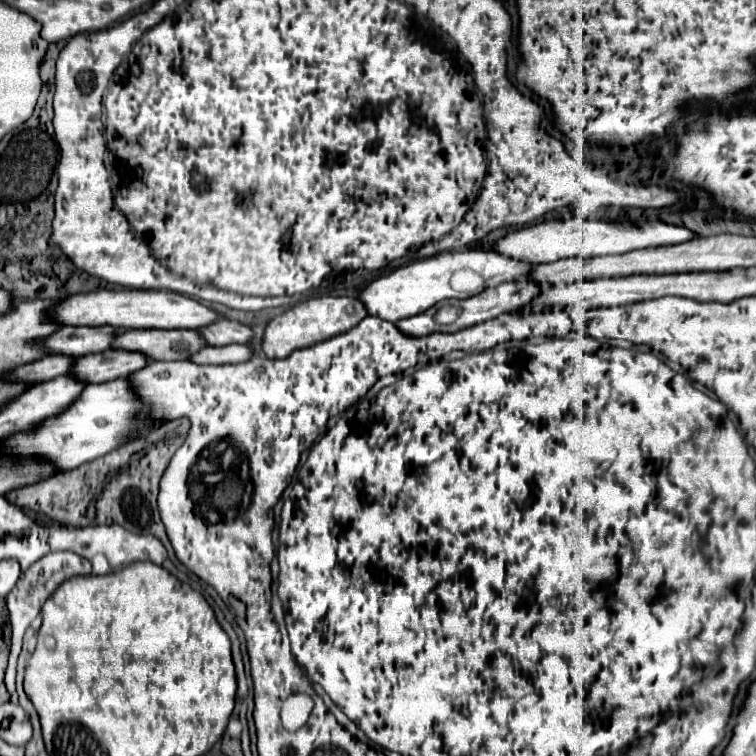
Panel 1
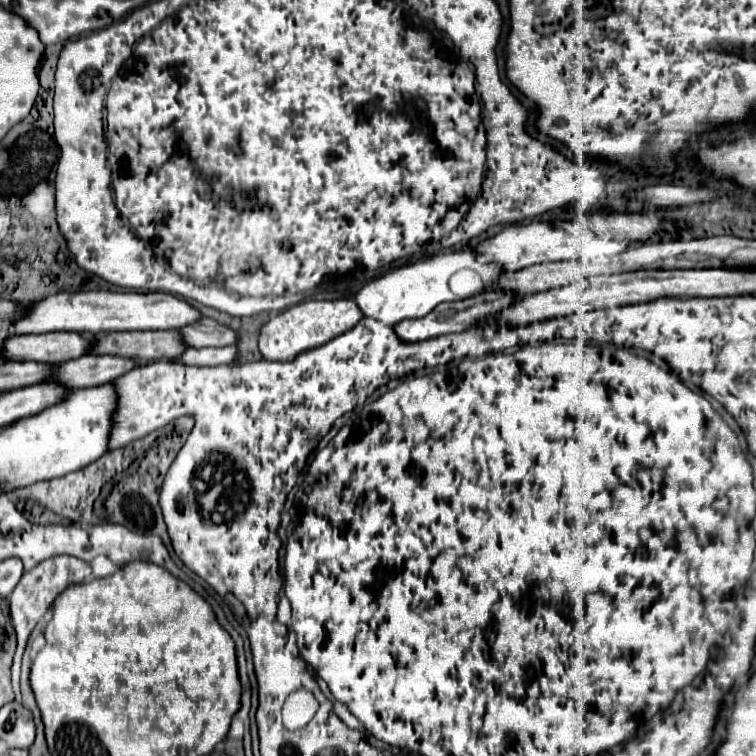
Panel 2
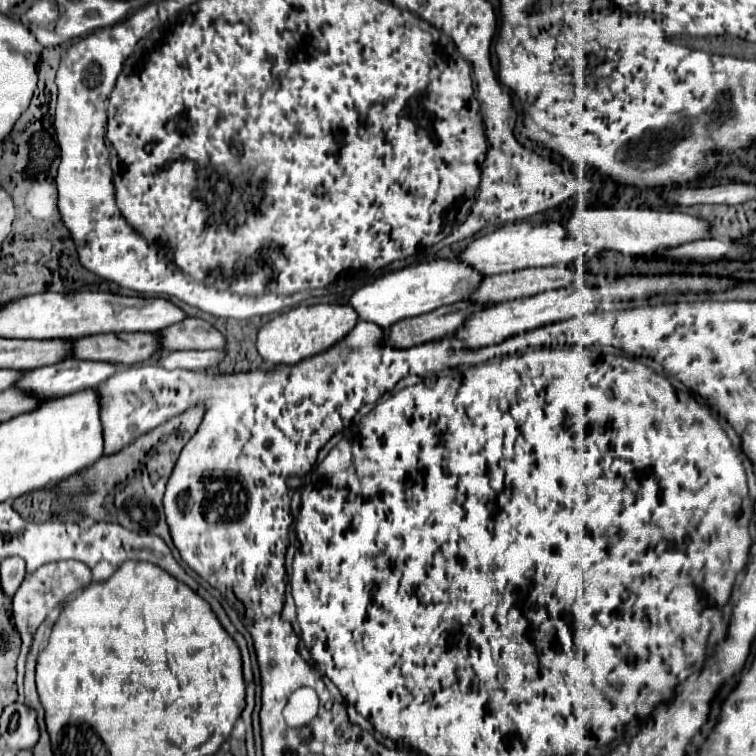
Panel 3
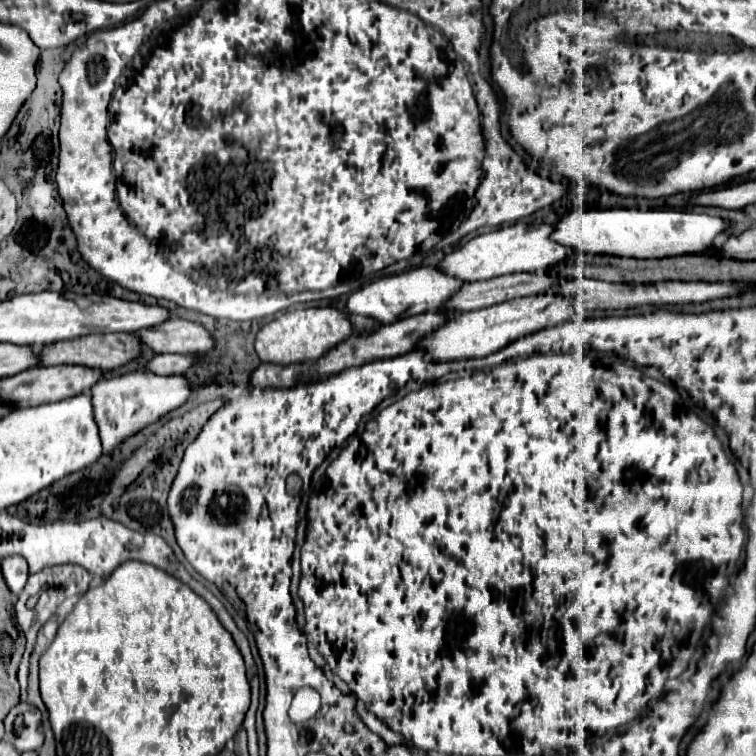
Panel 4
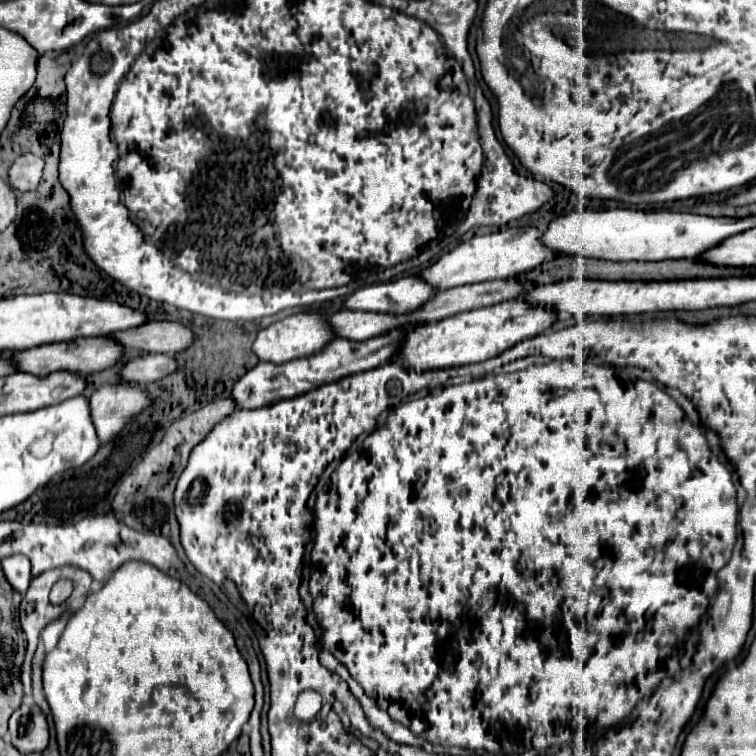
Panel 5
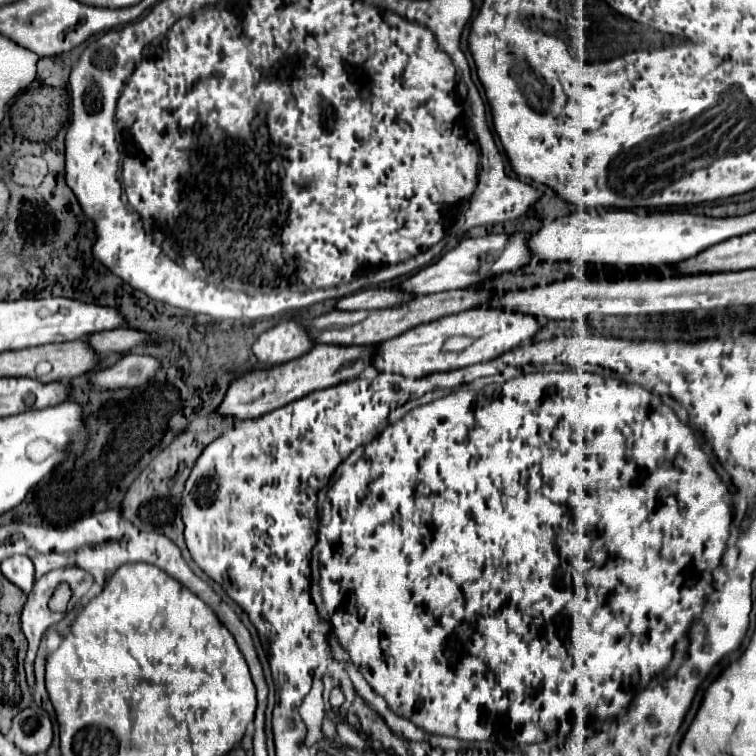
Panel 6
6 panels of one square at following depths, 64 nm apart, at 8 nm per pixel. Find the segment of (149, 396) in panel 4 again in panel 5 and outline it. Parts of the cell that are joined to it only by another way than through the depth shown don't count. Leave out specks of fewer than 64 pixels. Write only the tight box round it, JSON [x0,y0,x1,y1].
[90,384,148,442]

